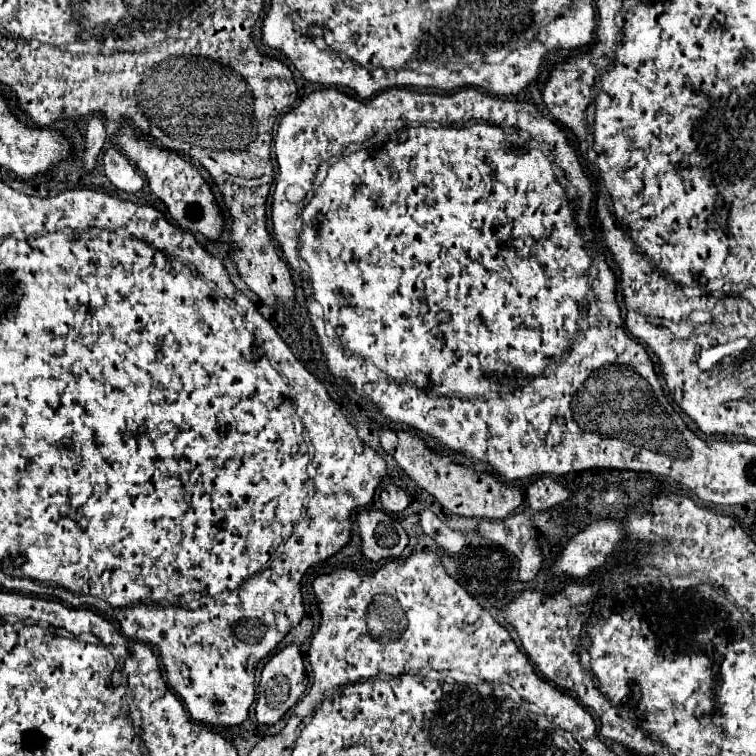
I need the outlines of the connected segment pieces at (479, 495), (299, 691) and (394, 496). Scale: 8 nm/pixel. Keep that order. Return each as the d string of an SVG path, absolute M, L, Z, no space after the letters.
M385 428L381 430L381 446L389 456L397 460L403 472L419 488L427 490L443 506L445 512L451 512L457 516L469 516L469 518L499 520L499 518L507 518L523 500L523 492L513 486L505 486L505 494L503 494L503 484L491 474L479 474L473 468L453 462L449 456L435 454L433 450L425 446L425 442L417 434L395 432Z
M287 644L285 648L281 648L271 656L271 660L265 664L261 672L261 682L257 686L257 706L255 706L257 720L261 724L275 724L303 696L305 688L307 688L307 676L299 646Z
M387 484L381 490L381 504L383 504L383 508L389 514L403 512L407 508L407 504L409 504L409 498L407 498L407 494L397 484Z

